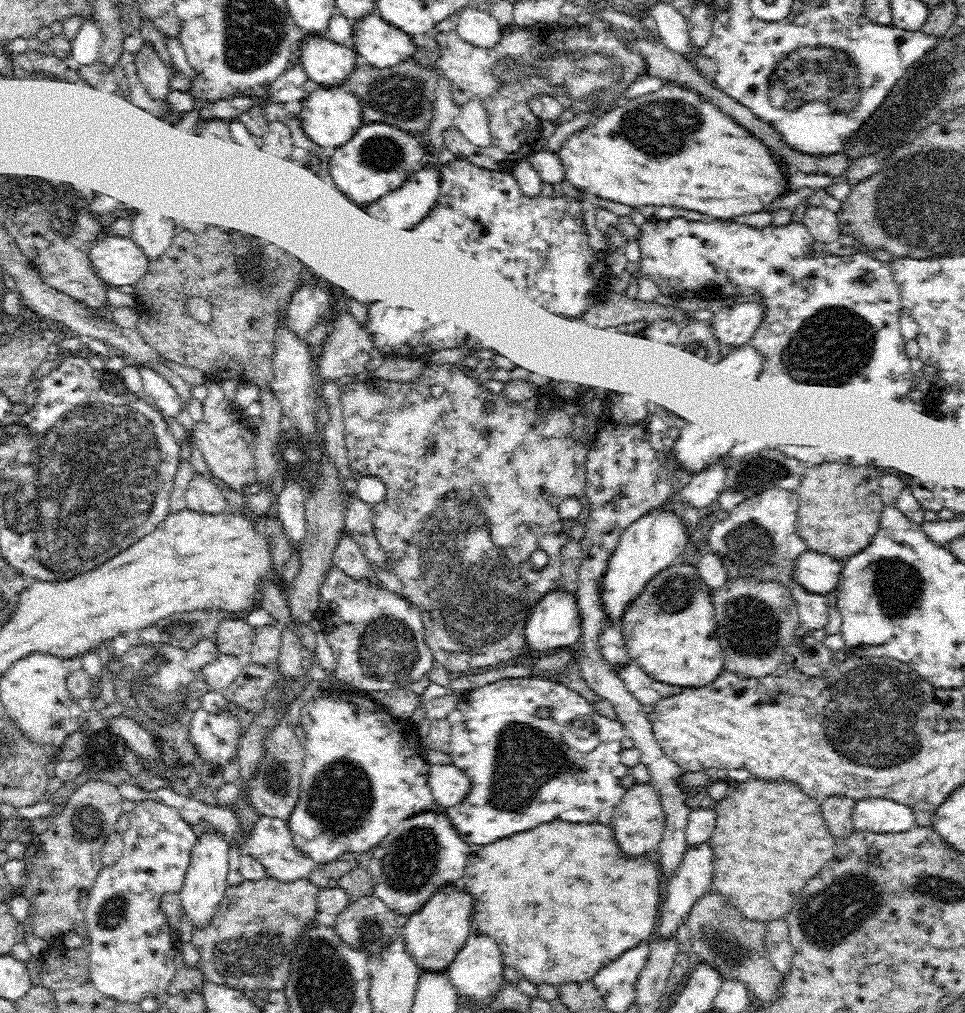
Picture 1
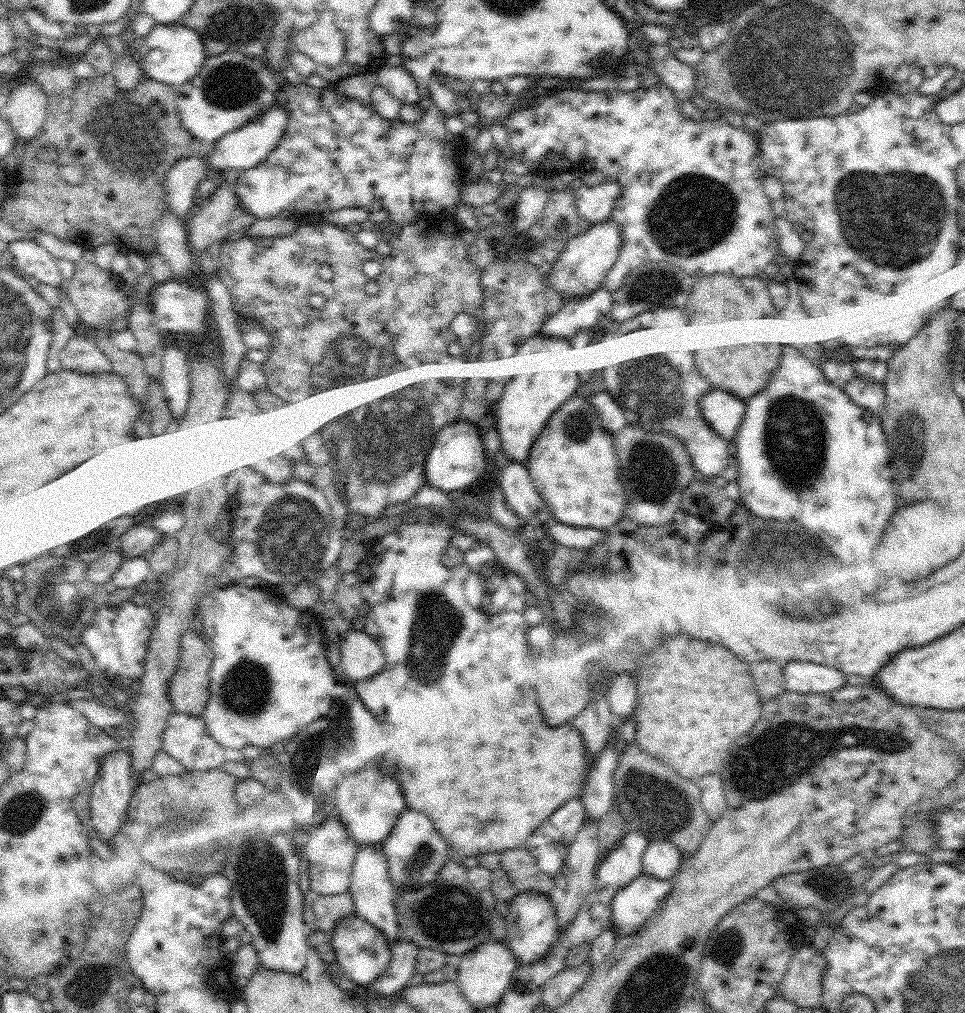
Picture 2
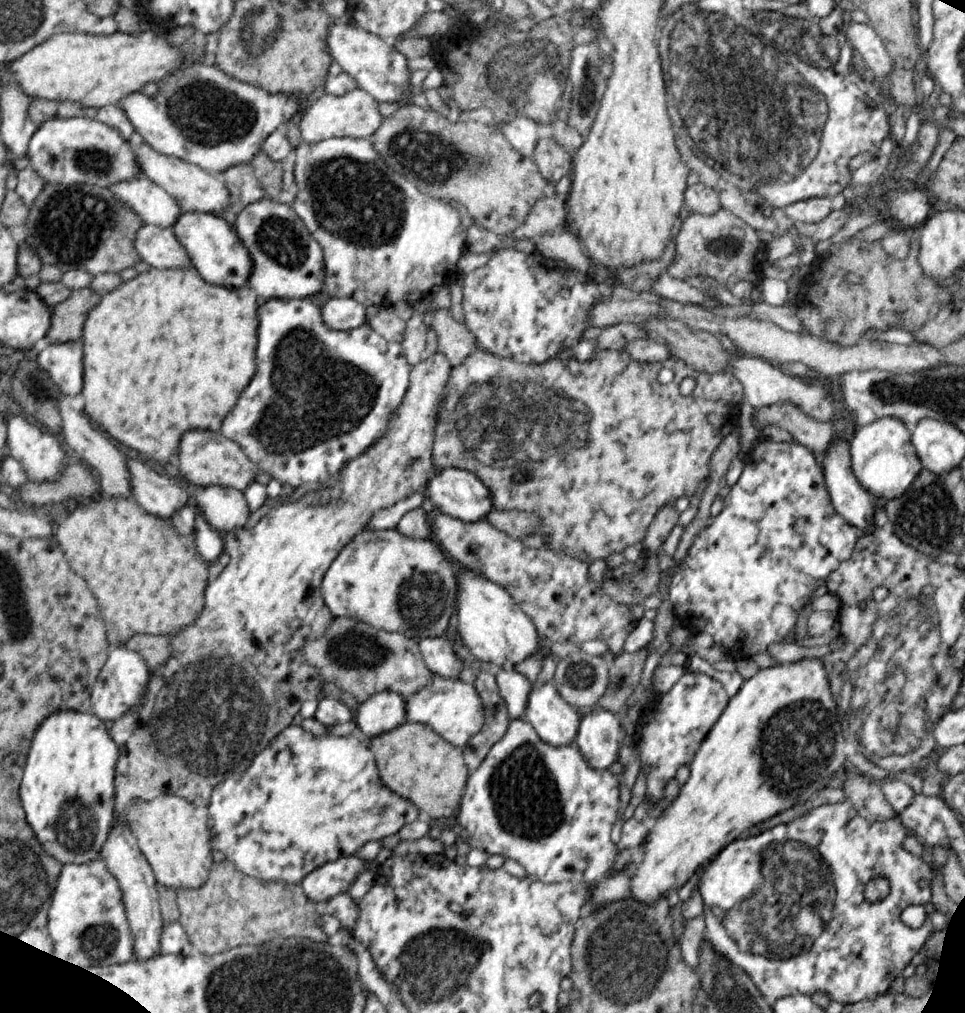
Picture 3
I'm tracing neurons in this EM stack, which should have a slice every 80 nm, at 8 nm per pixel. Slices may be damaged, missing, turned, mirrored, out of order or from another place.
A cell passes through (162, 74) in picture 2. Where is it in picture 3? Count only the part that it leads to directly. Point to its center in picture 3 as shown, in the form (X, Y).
(940, 446)

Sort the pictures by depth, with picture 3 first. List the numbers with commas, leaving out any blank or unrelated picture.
3, 1, 2

